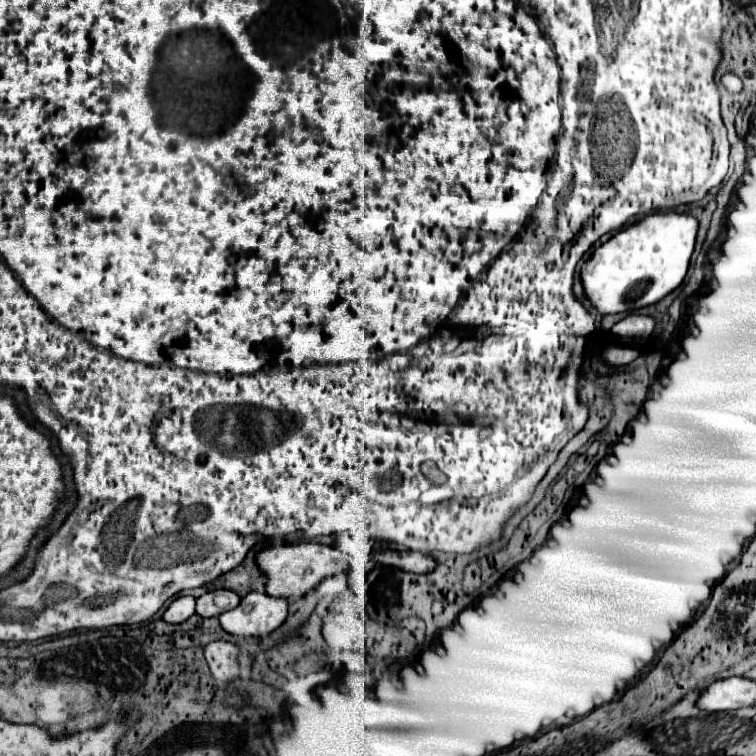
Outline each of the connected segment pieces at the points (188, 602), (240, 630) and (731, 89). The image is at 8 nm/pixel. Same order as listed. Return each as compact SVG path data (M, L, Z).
M190 595L176 597L176 599L170 603L170 607L164 611L164 619L166 619L168 623L182 623L182 621L186 621L188 617L194 615L194 607L196 607L194 597L190 597Z
M250 591L242 597L238 607L220 615L220 625L224 631L234 635L268 635L284 623L286 607L288 603L284 597Z
M726 73L724 77L722 77L722 85L726 87L726 91L728 93L740 93L742 91L742 81L738 79L738 75L734 75L734 73Z

